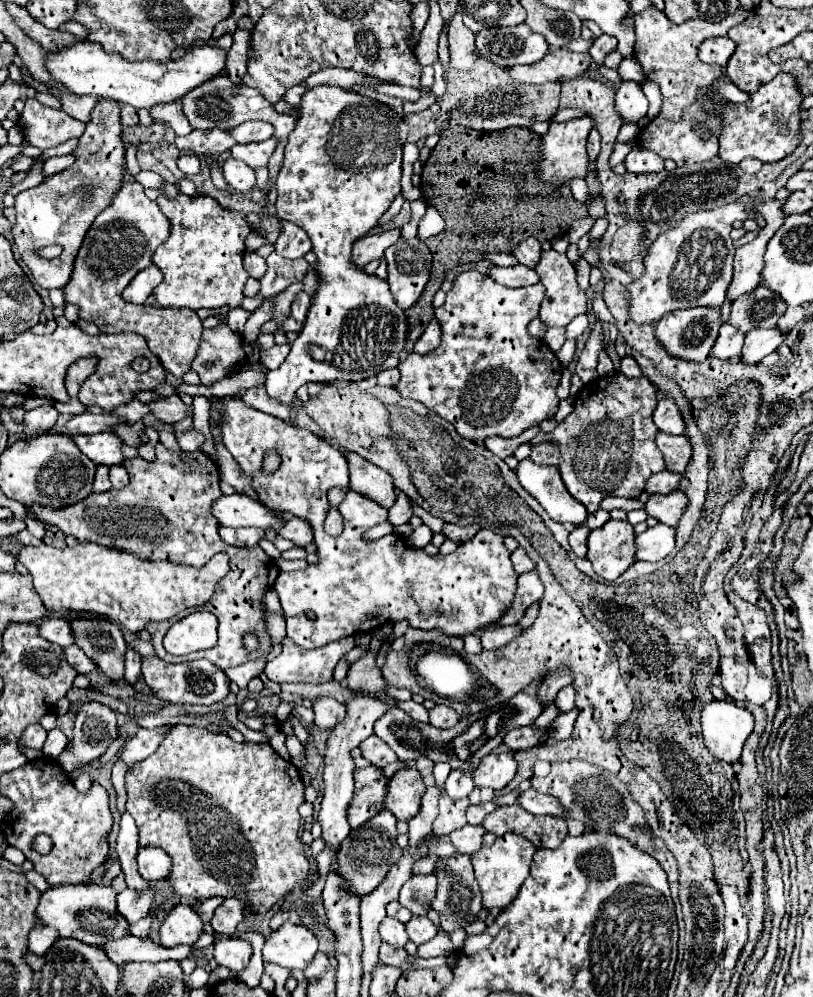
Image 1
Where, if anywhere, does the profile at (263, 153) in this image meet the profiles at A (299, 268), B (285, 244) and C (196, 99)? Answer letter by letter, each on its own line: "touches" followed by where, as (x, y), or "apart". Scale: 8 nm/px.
A: apart
B: apart
C: touches (273, 151)

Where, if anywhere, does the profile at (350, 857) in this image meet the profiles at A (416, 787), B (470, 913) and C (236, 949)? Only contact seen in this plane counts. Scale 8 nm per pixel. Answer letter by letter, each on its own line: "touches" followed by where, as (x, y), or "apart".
A: touches (391, 812)
B: apart
C: apart

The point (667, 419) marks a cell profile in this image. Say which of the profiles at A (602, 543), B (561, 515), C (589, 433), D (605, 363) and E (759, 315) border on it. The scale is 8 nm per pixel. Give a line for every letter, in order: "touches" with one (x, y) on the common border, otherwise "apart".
A: apart
B: apart
C: touches (652, 417)
D: apart
E: apart

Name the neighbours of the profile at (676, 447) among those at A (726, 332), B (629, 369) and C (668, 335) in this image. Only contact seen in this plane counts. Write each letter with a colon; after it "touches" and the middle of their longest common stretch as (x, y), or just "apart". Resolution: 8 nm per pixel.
A: apart
B: apart
C: apart

